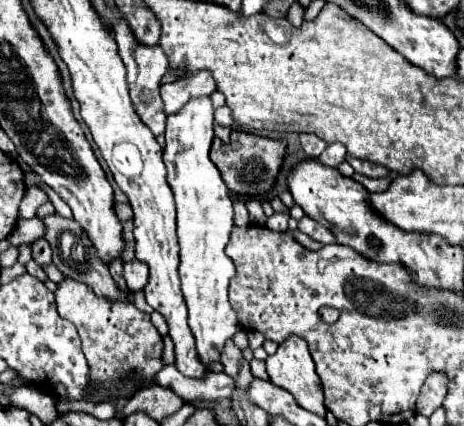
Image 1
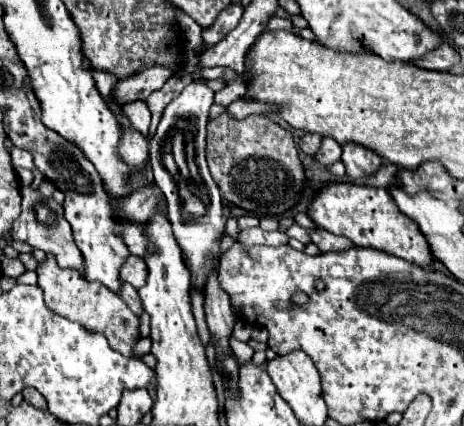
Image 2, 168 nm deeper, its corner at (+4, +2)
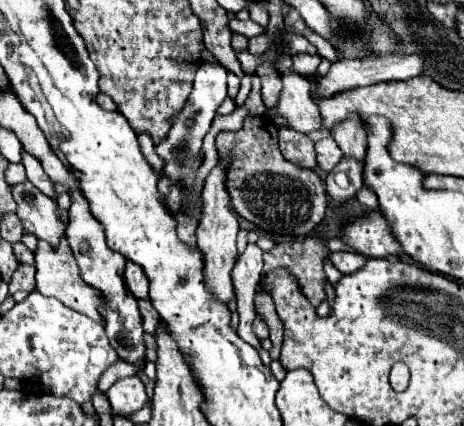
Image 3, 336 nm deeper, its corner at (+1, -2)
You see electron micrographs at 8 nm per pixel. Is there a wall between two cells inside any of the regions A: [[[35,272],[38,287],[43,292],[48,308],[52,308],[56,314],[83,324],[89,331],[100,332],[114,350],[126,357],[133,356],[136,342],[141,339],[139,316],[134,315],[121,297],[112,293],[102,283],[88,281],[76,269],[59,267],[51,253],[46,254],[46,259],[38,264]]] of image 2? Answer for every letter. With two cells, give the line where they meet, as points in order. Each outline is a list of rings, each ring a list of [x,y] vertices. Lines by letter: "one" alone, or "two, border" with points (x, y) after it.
A: one

